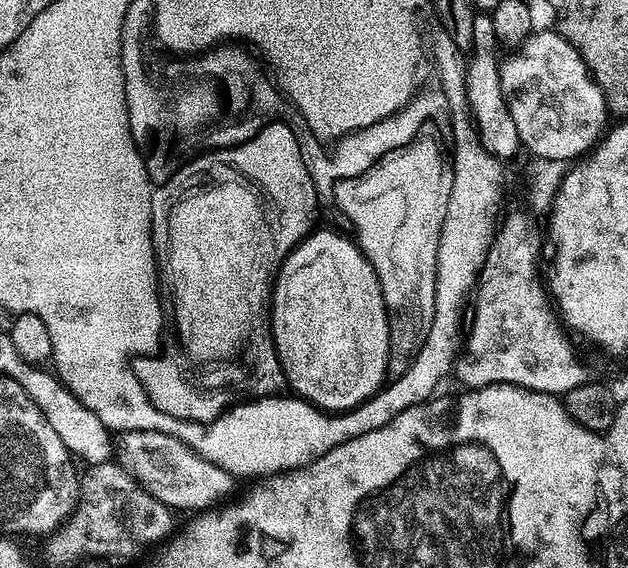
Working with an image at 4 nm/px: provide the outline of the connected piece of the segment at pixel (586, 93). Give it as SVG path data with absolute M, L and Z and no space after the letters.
M555 29L539 30L529 34L525 42L509 53L512 55L505 62L503 59L499 63L502 96L506 100L506 108L510 108L510 116L514 116L514 124L518 124L521 147L529 150L529 155L564 162L576 160L587 155L599 143L605 133L604 121L610 118L610 111L579 52Z

